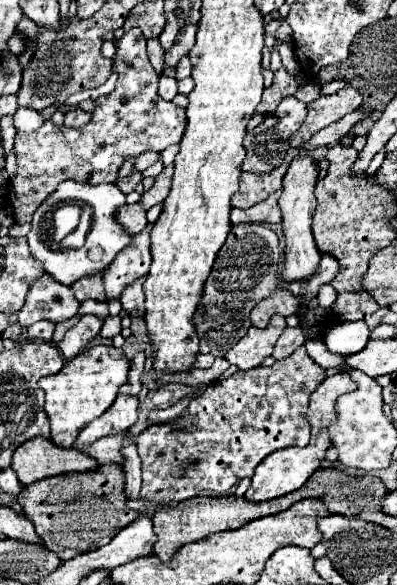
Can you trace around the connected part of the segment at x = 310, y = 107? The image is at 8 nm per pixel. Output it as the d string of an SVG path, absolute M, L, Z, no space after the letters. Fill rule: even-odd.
M349 84L345 88L341 88L337 94L319 96L317 100L307 104L307 118L301 124L301 128L297 130L297 134L293 134L293 138L289 138L289 144L291 146L305 144L313 134L323 130L331 122L337 122L345 114L357 110L361 102L363 102L363 96Z

